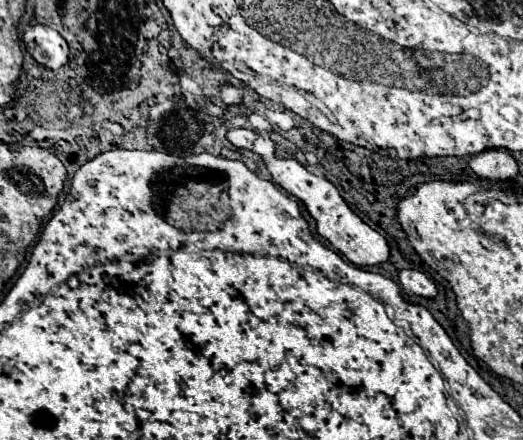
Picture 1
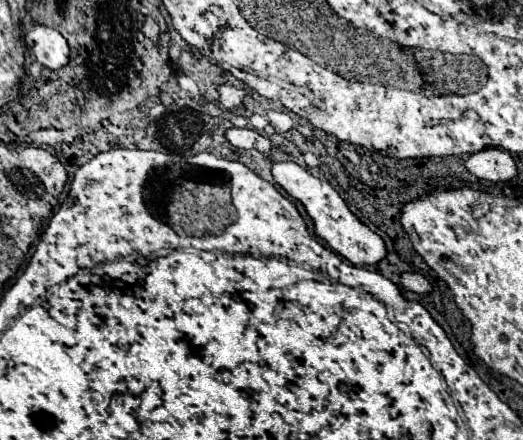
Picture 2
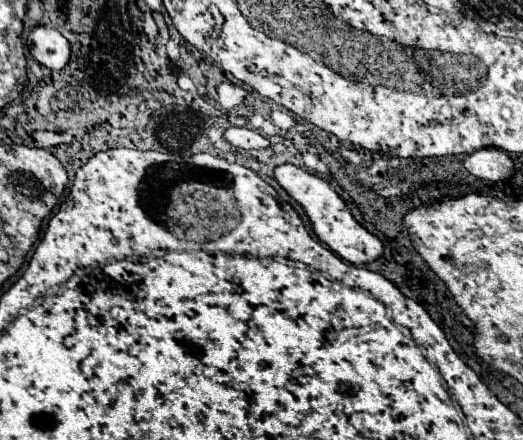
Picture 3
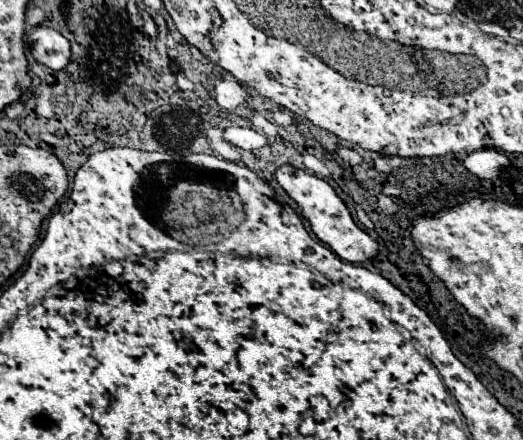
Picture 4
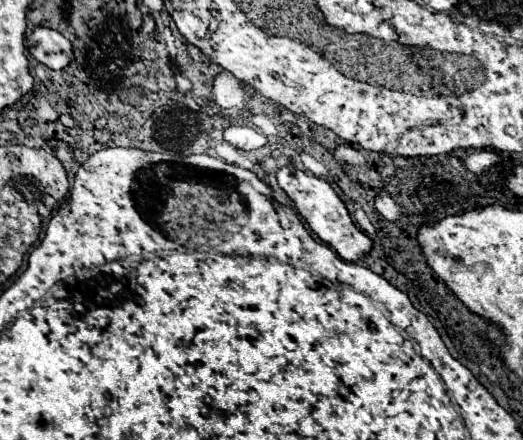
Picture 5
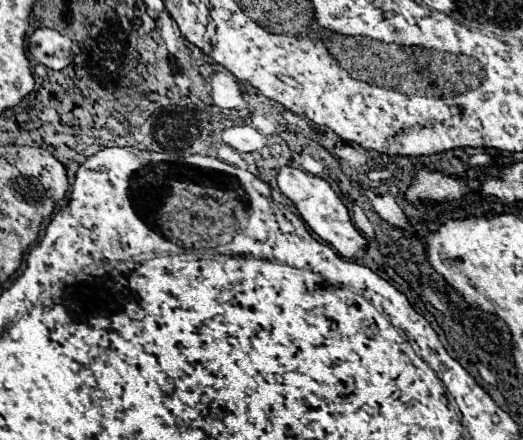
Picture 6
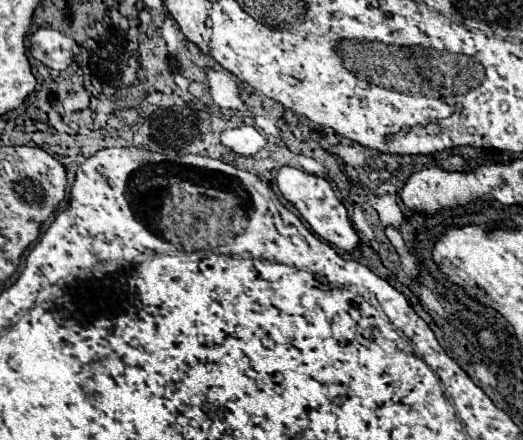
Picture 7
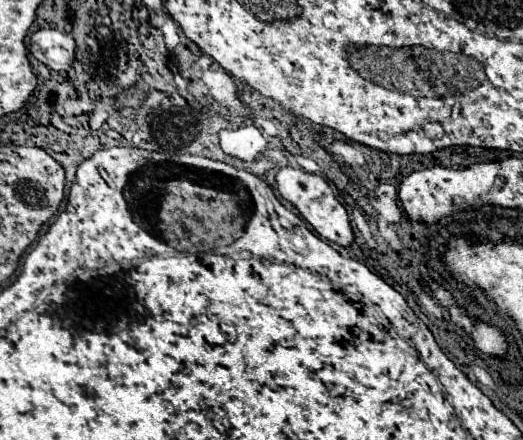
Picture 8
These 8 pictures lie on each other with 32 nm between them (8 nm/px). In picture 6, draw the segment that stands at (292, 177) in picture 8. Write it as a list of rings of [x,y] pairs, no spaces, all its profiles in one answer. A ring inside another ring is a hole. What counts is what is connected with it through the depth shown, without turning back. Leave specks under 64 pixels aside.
[[[282,168],[278,172],[278,186],[282,186],[282,194],[288,196],[294,206],[298,208],[300,216],[306,220],[306,224],[324,240],[328,242],[340,256],[354,258],[360,250],[364,252],[368,246],[368,240],[358,232],[358,228],[352,224],[346,206],[336,196],[336,192],[330,188],[330,184],[324,178],[318,178],[314,174],[302,172],[298,168]]]

